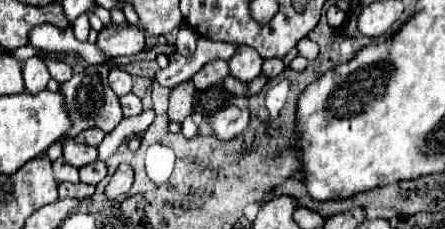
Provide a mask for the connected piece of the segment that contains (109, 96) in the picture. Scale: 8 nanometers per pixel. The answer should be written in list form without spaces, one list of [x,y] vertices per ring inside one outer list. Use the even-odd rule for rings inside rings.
[[[111,63],[89,65],[89,67],[85,67],[83,73],[73,75],[69,81],[59,85],[59,93],[63,93],[63,97],[67,101],[67,113],[71,113],[71,121],[73,121],[71,129],[67,131],[67,137],[75,137],[89,127],[99,127],[105,133],[111,133],[117,127],[117,123],[123,119],[119,99],[107,83],[109,67],[111,67]]]

